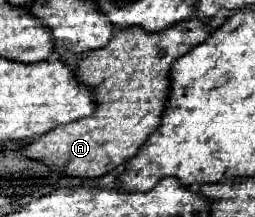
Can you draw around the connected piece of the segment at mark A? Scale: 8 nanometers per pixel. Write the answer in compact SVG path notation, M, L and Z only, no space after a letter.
M192 17L188 21L180 21L168 29L162 29L160 33L148 33L146 29L140 27L128 27L120 29L120 33L114 33L112 39L108 41L106 47L100 47L96 51L90 51L88 55L82 57L76 75L82 79L82 83L88 83L88 87L94 89L98 107L92 117L84 117L76 123L60 125L46 135L34 139L26 149L24 155L44 161L54 167L56 173L72 175L72 177L100 177L116 169L118 165L126 163L132 159L138 149L146 143L146 139L160 127L160 119L164 113L164 107L168 105L168 95L170 95L170 69L176 59L186 55L192 47L204 43L212 31L208 25L198 17Z

